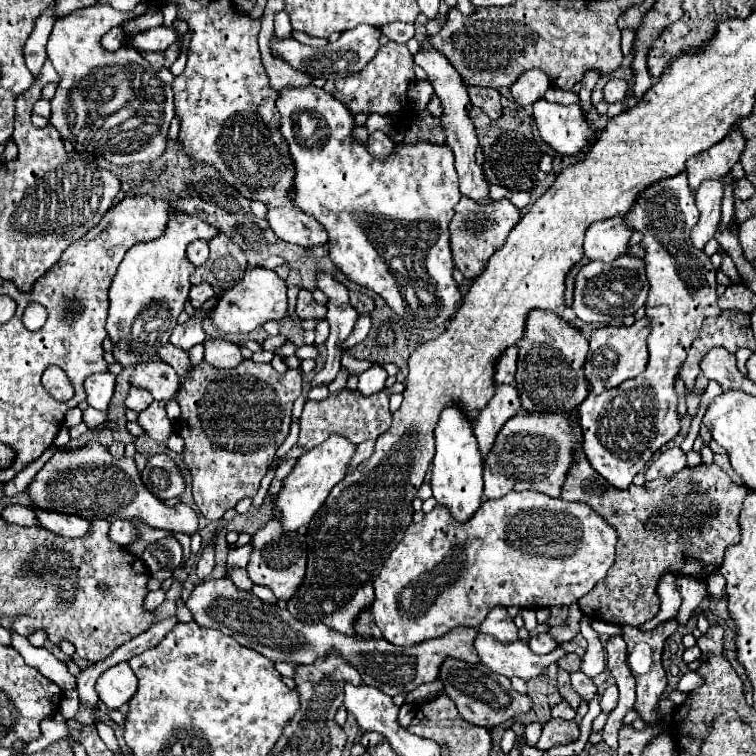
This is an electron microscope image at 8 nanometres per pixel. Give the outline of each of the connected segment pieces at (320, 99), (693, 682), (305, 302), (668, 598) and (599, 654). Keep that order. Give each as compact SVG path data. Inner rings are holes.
M306 85L306 87L284 87L280 89L280 97L276 101L276 109L280 113L280 133L282 139L288 143L288 153L294 161L294 181L292 181L292 191L290 191L290 201L294 207L298 207L302 213L314 217L328 233L328 245L330 245L330 253L328 257L332 259L332 263L338 267L338 271L342 271L350 281L354 281L356 285L370 289L374 293L378 293L386 305L400 317L406 319L412 327L422 327L422 329L434 329L446 321L450 321L458 307L462 305L462 293L452 277L454 271L454 263L452 263L452 251L450 251L450 233L448 233L448 223L454 217L454 205L460 201L460 191L458 191L458 175L454 169L454 155L452 149L442 143L426 143L426 141L418 141L414 145L396 145L392 149L392 153L386 159L376 159L366 151L366 145L360 145L354 141L352 137L352 129L354 129L354 115L348 111L348 107L334 99L332 95L326 95L324 89L318 89L314 85Z
M688 671L680 677L677 684L677 689L688 693L700 687L703 683L704 681L699 674L697 674L695 671Z
M300 289L296 313L300 319L324 319L326 317L326 305L316 303L316 299L312 297L312 291Z
M666 573L666 575L662 577L662 581L660 581L660 585L658 585L658 595L660 595L660 601L662 601L660 613L658 613L654 619L642 623L642 625L640 625L640 631L652 631L658 623L664 623L664 621L668 621L668 619L674 619L674 617L678 615L682 597L680 597L680 593L678 593L678 589L676 589L676 577L674 577L674 575Z
M586 615L580 621L580 631L588 641L586 655L582 657L582 673L586 673L592 679L606 669L606 651L600 643L600 635L590 627L590 621Z

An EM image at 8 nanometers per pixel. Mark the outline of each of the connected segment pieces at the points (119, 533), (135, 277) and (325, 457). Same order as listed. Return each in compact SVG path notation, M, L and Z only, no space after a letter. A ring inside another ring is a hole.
M114 521L110 525L110 539L122 547L130 545L132 541L138 539L138 531L130 521Z
M176 213L170 217L160 239L138 243L126 253L110 287L110 309L106 319L106 331L114 343L112 353L122 367L154 359L158 347L168 343L170 331L176 327L178 315L188 299L190 275L194 273L194 265L186 261L186 245L194 239L212 239L216 233L218 229L210 223Z
M330 435L324 443L318 447L312 447L308 453L304 453L298 459L298 465L294 467L292 475L284 479L284 489L278 493L276 505L282 509L282 527L286 531L296 531L302 525L308 525L314 513L322 507L328 493L336 483L340 483L348 473L348 463L356 453L356 445L350 439L344 439L340 435Z

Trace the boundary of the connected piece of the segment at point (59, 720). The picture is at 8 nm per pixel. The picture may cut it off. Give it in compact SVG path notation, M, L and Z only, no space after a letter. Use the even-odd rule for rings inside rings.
M56 711L54 715L50 715L44 723L40 723L40 731L42 735L38 739L34 739L32 743L26 745L26 749L22 751L22 755L26 753L36 753L36 751L42 751L46 749L48 745L56 743L56 741L66 741L70 739L70 729L66 725L66 719L62 717L60 711Z

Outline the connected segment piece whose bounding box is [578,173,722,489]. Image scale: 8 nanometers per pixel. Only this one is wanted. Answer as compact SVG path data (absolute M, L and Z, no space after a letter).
M686 173L648 187L638 197L632 211L624 215L634 231L644 233L642 245L646 247L646 277L650 281L646 317L652 321L648 335L650 361L642 375L606 393L590 393L578 407L584 431L584 453L594 471L616 489L628 489L646 461L680 433L680 417L676 411L678 395L674 389L678 371L704 319L722 313L716 295L716 269L710 257L690 243L690 231L698 215Z

